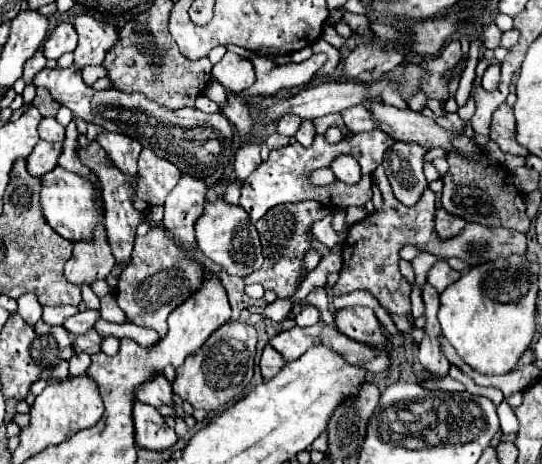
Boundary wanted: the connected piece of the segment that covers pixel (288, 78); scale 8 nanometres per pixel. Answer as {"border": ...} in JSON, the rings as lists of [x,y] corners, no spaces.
{"border":[[[250,54],[250,60],[256,70],[256,82],[254,86],[240,92],[240,98],[248,100],[254,96],[272,96],[280,90],[288,90],[294,86],[302,86],[310,82],[310,78],[320,70],[320,66],[326,62],[324,54],[312,54],[308,60],[300,64],[286,64],[286,66],[274,66],[270,58]]]}

